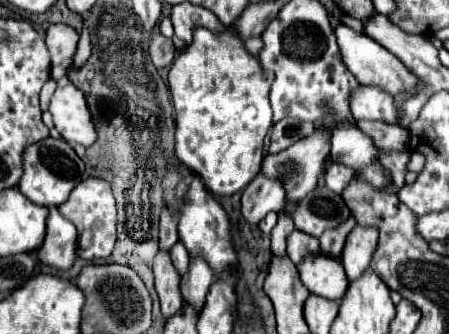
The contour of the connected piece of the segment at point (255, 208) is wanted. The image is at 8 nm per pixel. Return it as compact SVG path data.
M259 174L241 196L241 214L249 224L259 224L269 212L283 210L285 192L279 180L269 180Z

